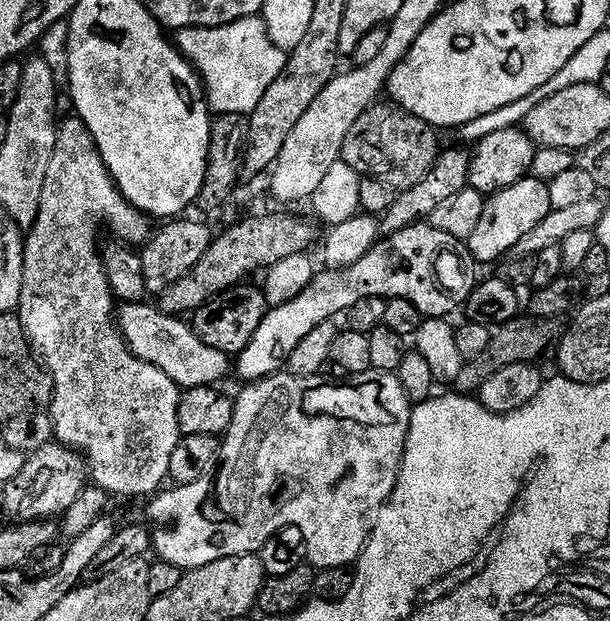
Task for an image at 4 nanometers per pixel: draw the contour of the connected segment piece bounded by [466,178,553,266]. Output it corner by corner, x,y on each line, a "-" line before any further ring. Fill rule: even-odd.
525,178
514,182
514,186
506,186
506,190
491,193
485,199
478,227
466,242
472,251
472,259
477,265
484,266
502,259
504,255
507,257
512,248
522,242
522,237
530,234
530,230
534,230
534,226
538,226
538,222
542,222
542,218
552,210
550,190
543,180

